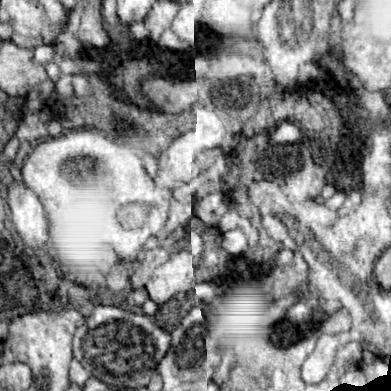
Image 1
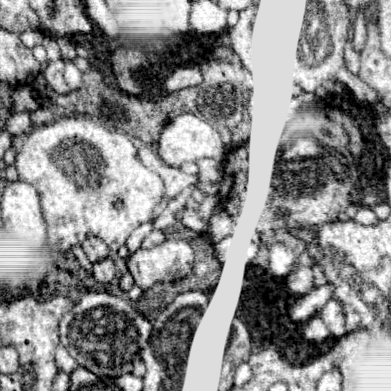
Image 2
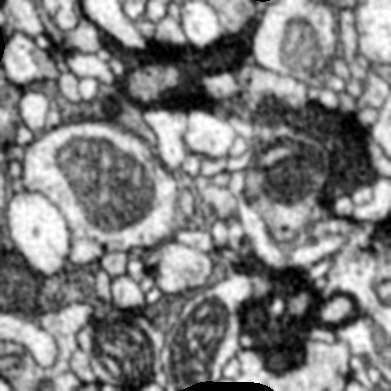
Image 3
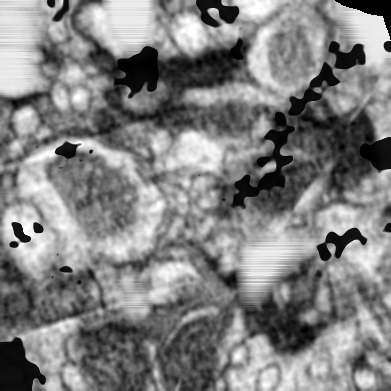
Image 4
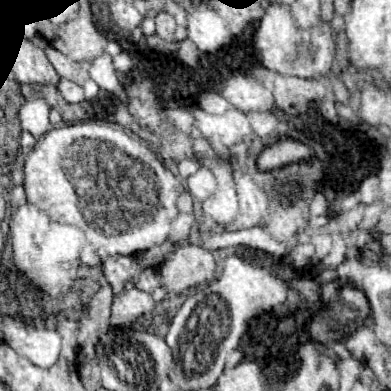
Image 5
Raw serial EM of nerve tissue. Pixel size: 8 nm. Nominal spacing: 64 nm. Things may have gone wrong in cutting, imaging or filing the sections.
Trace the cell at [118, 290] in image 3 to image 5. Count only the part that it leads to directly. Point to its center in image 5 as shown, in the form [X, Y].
[128, 306]

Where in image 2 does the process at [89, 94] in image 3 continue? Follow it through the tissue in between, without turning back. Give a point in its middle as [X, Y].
[73, 74]

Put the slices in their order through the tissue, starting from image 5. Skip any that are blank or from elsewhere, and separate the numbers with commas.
5, 3, 4, 2, 1

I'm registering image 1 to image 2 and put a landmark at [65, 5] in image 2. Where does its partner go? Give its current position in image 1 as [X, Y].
[78, 20]

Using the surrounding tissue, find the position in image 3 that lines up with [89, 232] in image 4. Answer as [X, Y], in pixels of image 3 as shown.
[97, 217]

